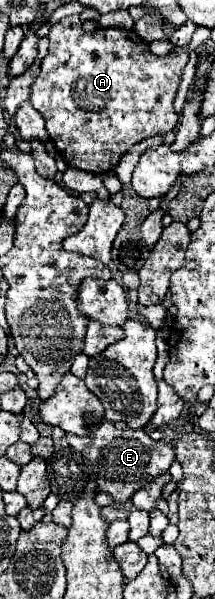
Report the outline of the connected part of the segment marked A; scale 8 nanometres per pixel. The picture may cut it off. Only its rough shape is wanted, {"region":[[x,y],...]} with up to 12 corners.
{"region":[[49,28],[31,104],[69,168],[171,132],[187,48]]}

